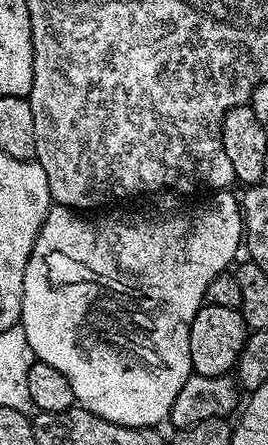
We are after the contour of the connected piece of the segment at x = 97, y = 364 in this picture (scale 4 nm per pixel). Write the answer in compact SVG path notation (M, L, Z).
M220 189L215 192L216 195L212 199L212 203L204 203L201 207L193 209L189 215L168 215L165 219L151 219L148 215L135 215L132 211L124 211L121 215L100 215L104 213L96 213L93 219L87 219L87 214L81 213L79 210L70 207L61 207L59 205L53 205L48 211L46 221L42 225L42 229L38 233L38 237L34 241L34 249L30 253L30 261L26 261L26 277L24 278L24 284L22 285L22 309L20 310L20 322L19 326L24 328L26 338L30 343L30 347L33 349L35 358L39 362L46 365L54 365L54 369L58 369L58 373L62 373L62 377L66 377L66 381L70 381L70 389L74 393L76 403L79 406L86 408L90 413L94 413L98 417L102 417L106 421L111 423L117 423L123 427L151 427L155 428L156 423L165 422L168 419L170 409L174 405L174 397L178 397L178 392L182 390L182 385L186 385L186 381L193 375L192 362L190 361L190 325L194 321L194 317L200 312L201 307L205 306L206 300L204 294L206 289L210 285L210 281L214 281L214 277L225 274L233 266L232 258L236 255L236 250L241 250L242 240L245 238L246 232L244 229L244 213L242 210L242 203L239 198L236 199L232 196L233 192L228 189Z

